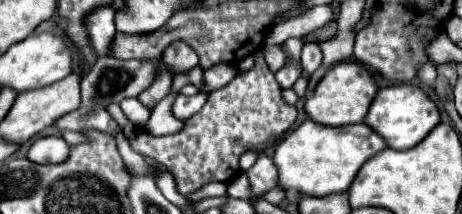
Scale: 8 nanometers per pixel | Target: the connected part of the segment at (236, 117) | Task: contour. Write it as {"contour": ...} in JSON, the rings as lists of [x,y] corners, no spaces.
{"contour":[[[263,49],[255,51],[255,65],[253,69],[249,69],[247,73],[237,75],[229,85],[225,85],[223,89],[217,89],[209,95],[205,107],[193,115],[193,119],[189,119],[185,123],[185,129],[175,133],[175,135],[165,135],[165,137],[155,137],[143,129],[133,129],[131,137],[127,137],[127,141],[131,143],[133,151],[137,151],[139,155],[151,157],[153,161],[161,163],[175,179],[177,191],[181,195],[189,195],[195,193],[199,187],[211,183],[211,181],[229,181],[239,173],[239,157],[245,151],[261,151],[265,145],[275,145],[285,133],[287,129],[295,123],[297,117],[297,109],[289,103],[285,103],[283,99],[283,89],[279,87],[279,83],[275,81],[275,75],[271,73],[271,69],[265,63],[263,57]]]}

